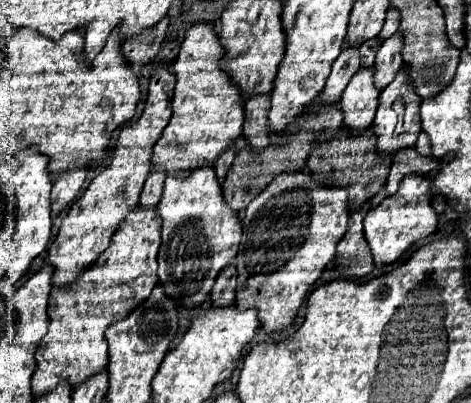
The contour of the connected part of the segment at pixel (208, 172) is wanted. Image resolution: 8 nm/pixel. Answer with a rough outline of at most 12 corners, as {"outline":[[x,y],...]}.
{"outline":[[216,170],[168,174],[160,282],[180,306],[208,298],[234,260],[240,218]]}

